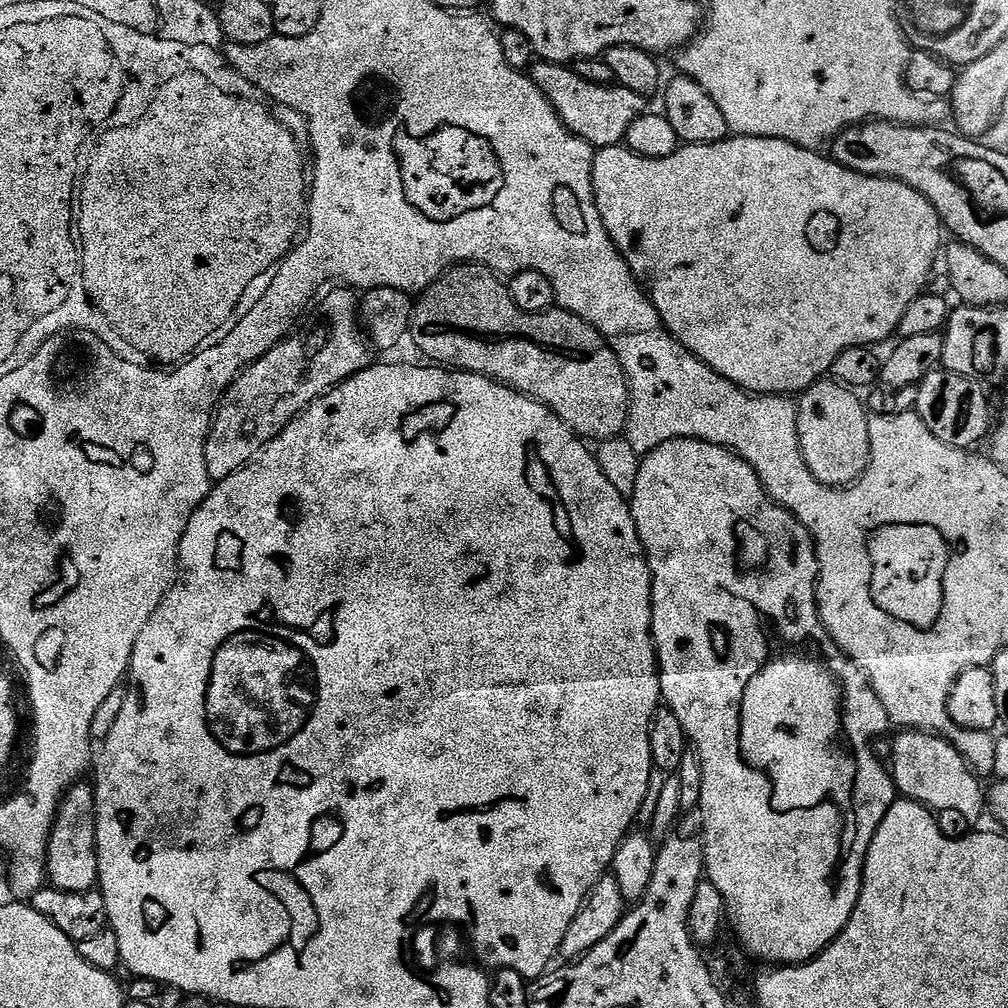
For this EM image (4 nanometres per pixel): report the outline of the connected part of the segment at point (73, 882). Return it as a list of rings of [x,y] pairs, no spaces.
[[[76,782],[64,793],[52,835],[48,841],[47,875],[57,884],[57,889],[66,892],[85,892],[93,887],[101,875],[100,857],[96,847],[96,794],[91,783]]]

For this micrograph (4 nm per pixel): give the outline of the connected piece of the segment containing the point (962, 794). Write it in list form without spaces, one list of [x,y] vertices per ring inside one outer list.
[[[904,732],[901,734],[900,737],[897,738],[896,741],[892,744],[892,764],[890,760],[890,771],[892,774],[892,779],[899,791],[903,793],[905,797],[913,798],[916,800],[919,800],[929,806],[931,806],[933,809],[941,810],[940,808],[945,808],[948,812],[957,812],[960,816],[976,816],[979,814],[980,811],[985,811],[986,808],[986,788],[983,788],[982,785],[980,785],[980,780],[978,777],[975,776],[974,773],[972,773],[972,768],[970,765],[968,765],[969,757],[965,755],[963,756],[962,753],[959,752],[958,749],[955,748],[954,745],[951,744],[948,740],[943,740],[940,736],[935,736],[932,732]]]

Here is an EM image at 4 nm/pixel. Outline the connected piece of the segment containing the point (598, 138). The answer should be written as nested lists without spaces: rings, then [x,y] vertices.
[[[536,62],[531,65],[530,75],[556,107],[564,123],[593,146],[619,145],[627,137],[628,127],[646,111],[645,97],[641,93],[616,82],[587,80],[572,66]]]

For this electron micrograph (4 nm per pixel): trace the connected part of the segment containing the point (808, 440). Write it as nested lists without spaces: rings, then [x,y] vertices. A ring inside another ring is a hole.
[[[821,378],[799,393],[798,438],[800,449],[818,482],[847,486],[855,482],[870,462],[870,412],[849,385],[832,378]]]

